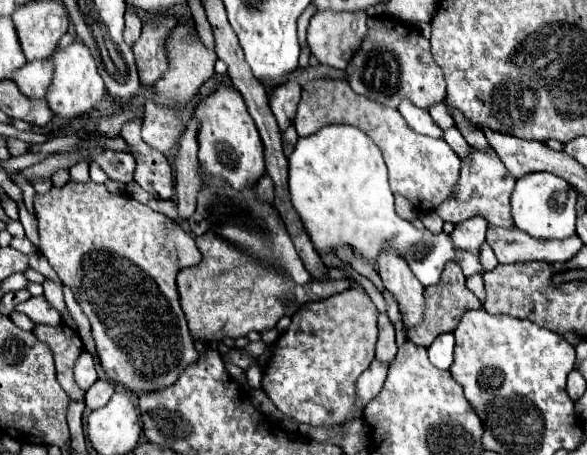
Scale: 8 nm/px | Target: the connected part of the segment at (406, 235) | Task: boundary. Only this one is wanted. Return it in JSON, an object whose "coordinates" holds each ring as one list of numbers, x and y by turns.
{"coordinates":[[352,125,322,127,320,131,298,139,288,161,292,205,300,213,300,221,304,221,304,229,308,229,308,237,312,237,320,255,348,245,364,259,376,261,384,249,390,249,408,259,412,273,424,287,438,283,446,263,458,263,466,277,484,271,478,255,460,253,460,249,452,245,450,235,434,235,428,229,416,231,410,221,396,215,382,153,360,129]]}

